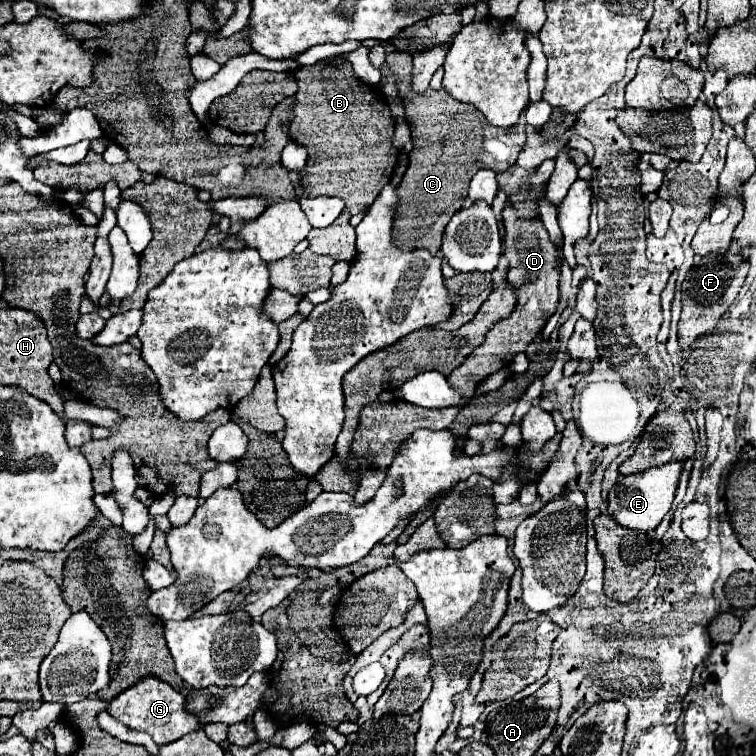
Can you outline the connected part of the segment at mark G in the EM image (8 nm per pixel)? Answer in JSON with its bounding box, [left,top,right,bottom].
[108,676,227,744]

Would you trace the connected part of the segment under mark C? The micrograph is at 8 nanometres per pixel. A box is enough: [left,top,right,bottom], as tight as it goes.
[386,52,526,254]

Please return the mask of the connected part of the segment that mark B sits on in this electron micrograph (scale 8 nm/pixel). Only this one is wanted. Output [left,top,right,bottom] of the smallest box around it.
[290,60,398,216]

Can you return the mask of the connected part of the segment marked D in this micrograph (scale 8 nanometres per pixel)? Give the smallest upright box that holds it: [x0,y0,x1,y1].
[447,208,560,398]

